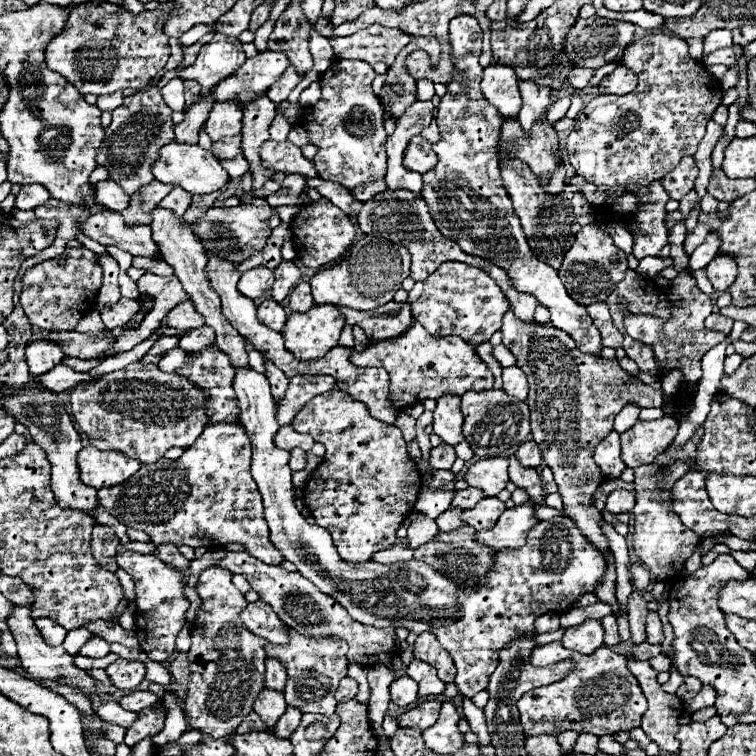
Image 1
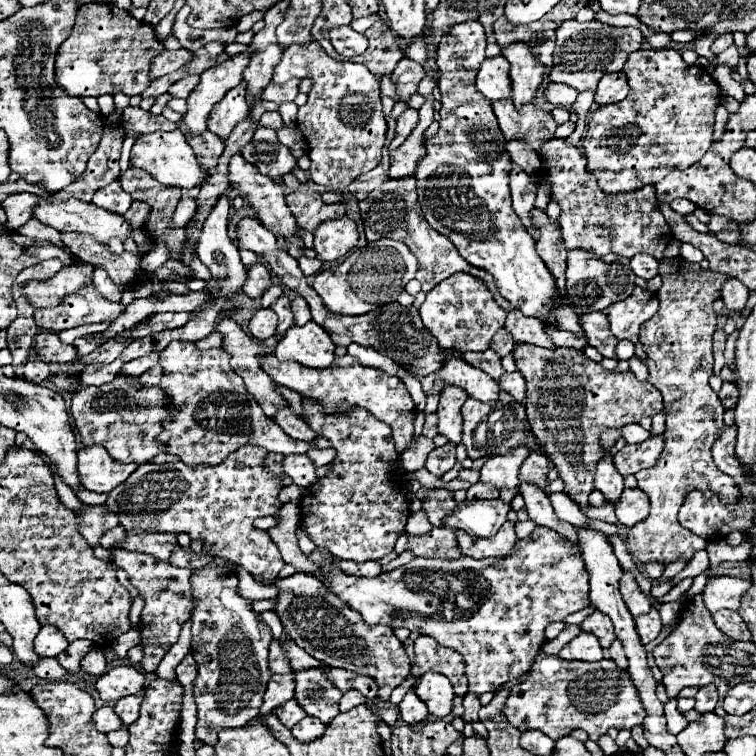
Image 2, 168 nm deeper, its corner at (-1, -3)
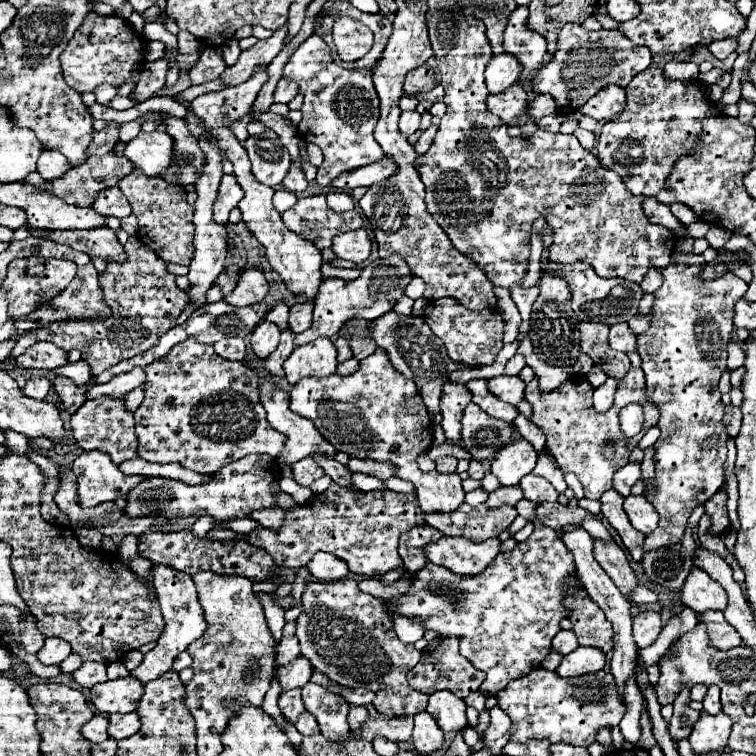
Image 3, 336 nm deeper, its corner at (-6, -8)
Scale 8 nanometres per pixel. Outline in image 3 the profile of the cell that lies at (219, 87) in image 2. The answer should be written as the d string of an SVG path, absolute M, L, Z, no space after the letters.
M282 25L278 27L272 37L264 39L264 41L258 41L254 47L250 47L248 51L242 51L240 59L236 65L232 67L226 67L222 79L228 83L228 85L236 85L236 83L244 83L246 79L252 77L254 69L256 67L266 67L278 53L280 49L284 47L284 41L288 37L288 25Z

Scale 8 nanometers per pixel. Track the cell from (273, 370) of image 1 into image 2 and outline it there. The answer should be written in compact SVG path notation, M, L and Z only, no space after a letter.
M287 406L287 408L279 410L275 420L277 420L277 424L279 424L287 434L291 434L291 436L293 436L293 438L297 438L297 440L307 440L307 442L313 446L315 432L313 432L313 430L309 430L309 426L305 424L305 420L303 420L303 418L299 418L299 416L293 412L293 408L291 408L291 406Z

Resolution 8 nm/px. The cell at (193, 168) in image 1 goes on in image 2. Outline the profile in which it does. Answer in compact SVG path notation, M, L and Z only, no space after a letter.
M181 130L161 132L161 134L153 132L153 134L139 136L131 150L131 164L145 170L147 174L151 174L155 180L159 180L165 186L177 186L177 188L187 188L187 190L201 186L209 178L209 172L203 170L203 166L199 164L199 158L187 144L185 134Z

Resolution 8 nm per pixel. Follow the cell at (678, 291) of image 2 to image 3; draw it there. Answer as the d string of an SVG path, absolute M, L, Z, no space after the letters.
M674 251L672 253L672 259L670 259L670 265L662 271L662 277L664 277L664 283L662 287L654 293L654 305L652 305L652 319L650 319L650 327L646 333L638 335L638 353L642 357L642 371L646 375L646 397L650 403L654 403L658 409L660 409L660 421L658 421L658 429L662 431L660 433L660 439L654 443L654 463L656 463L656 489L646 489L644 495L650 499L650 503L656 507L658 515L660 515L660 523L658 527L646 537L644 541L644 551L654 551L658 547L664 547L668 543L680 543L682 535L684 535L684 529L688 525L688 517L692 515L692 509L698 507L700 503L706 503L722 485L724 485L724 461L726 461L726 441L728 441L728 433L726 433L726 427L722 423L722 417L724 417L724 403L722 403L722 393L718 391L718 381L722 377L722 373L726 371L726 351L728 351L728 341L730 341L730 333L732 333L732 327L734 327L734 303L746 293L748 285L738 279L734 273L728 275L728 277L720 277L720 279L714 279L714 283L704 283L698 275L700 275L700 267L704 265L704 257L702 255L694 255L694 253L680 253L680 251Z

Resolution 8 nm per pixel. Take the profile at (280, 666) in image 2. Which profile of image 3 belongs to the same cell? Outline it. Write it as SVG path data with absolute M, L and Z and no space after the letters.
M288 621L284 625L284 637L278 645L278 665L284 665L292 659L296 659L296 655L300 655L300 647L298 647L298 639L296 639L296 621Z

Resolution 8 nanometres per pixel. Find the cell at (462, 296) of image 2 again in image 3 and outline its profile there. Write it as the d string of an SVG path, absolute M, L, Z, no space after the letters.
M438 299L426 305L424 311L424 321L430 325L432 333L436 333L450 359L454 359L456 363L466 363L470 367L480 367L480 365L490 365L494 363L496 355L502 349L502 331L504 331L504 321L500 317L500 313L496 311L482 311L482 313L474 313L466 307L462 307L456 299Z

